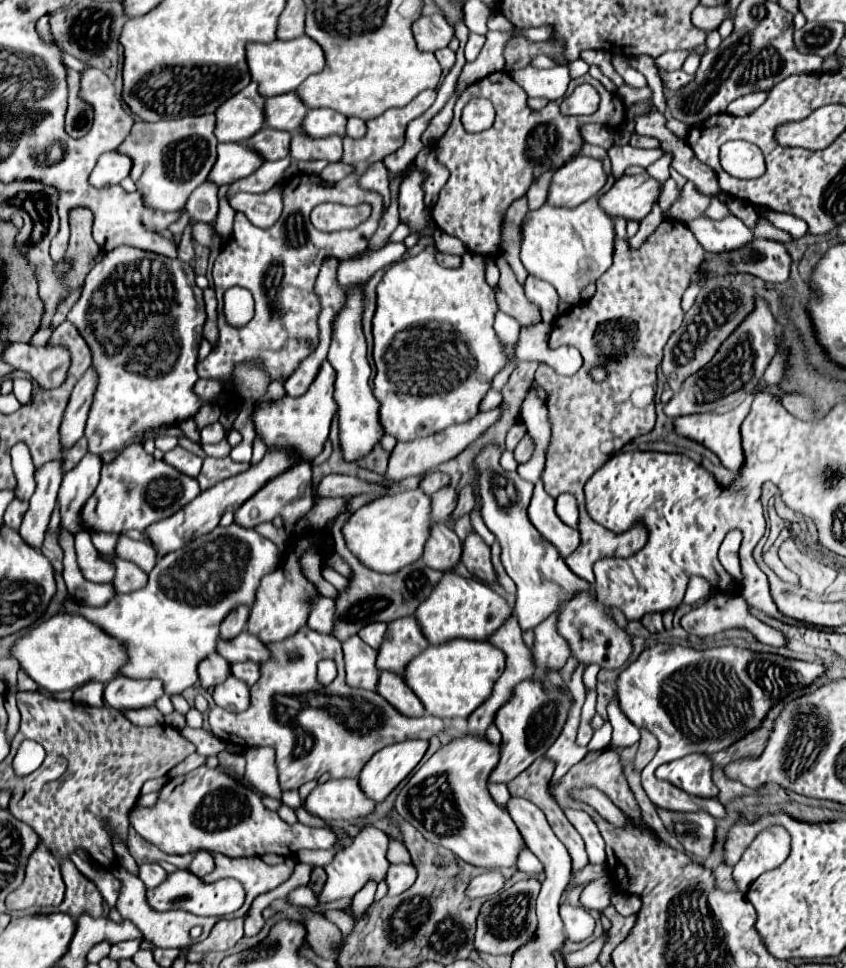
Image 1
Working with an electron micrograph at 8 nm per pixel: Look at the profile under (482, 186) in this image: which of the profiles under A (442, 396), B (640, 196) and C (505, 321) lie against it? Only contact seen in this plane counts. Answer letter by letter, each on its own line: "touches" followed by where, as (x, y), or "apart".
A: touches (476, 253)
B: apart
C: apart

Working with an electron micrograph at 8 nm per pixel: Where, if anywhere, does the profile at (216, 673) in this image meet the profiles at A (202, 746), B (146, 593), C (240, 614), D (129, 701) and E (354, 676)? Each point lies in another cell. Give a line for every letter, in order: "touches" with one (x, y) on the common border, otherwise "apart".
A: apart
B: touches (199, 662)
C: apart
D: apart
E: apart

